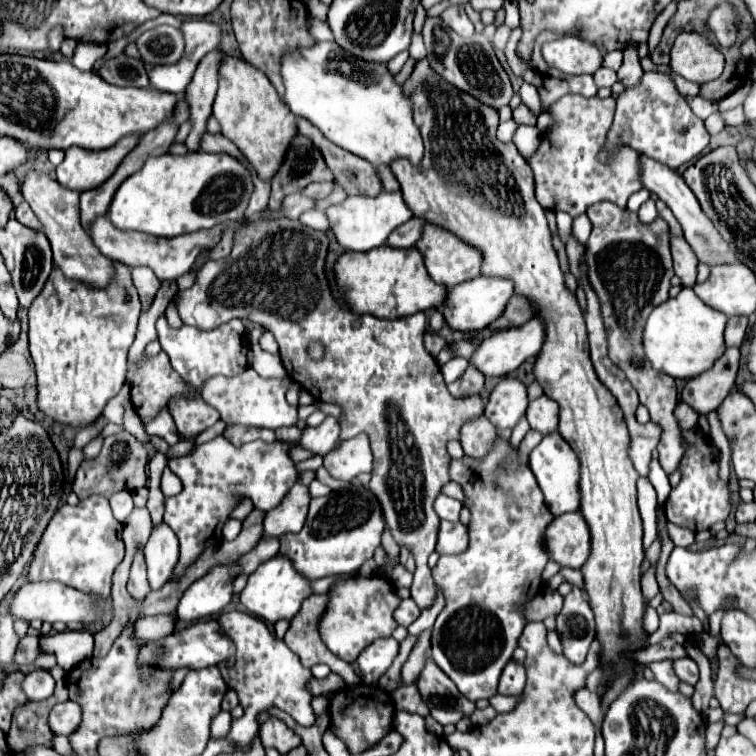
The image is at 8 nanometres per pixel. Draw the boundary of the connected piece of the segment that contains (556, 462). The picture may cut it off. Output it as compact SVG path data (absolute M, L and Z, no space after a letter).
M559 432L545 436L539 446L533 448L533 452L529 454L529 464L539 482L539 488L543 490L545 504L553 516L579 510L579 460Z

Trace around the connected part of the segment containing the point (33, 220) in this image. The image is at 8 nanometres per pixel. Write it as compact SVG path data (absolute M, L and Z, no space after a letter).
M21 202L21 204L17 206L15 216L17 216L17 220L19 220L23 226L27 226L27 228L31 228L31 230L41 230L41 222L39 222L39 218L33 214L31 206L27 206L27 202Z

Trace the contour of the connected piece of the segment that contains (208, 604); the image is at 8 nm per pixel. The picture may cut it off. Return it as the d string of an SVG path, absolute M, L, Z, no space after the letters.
M239 562L213 566L205 576L195 580L183 594L177 606L177 616L183 622L193 622L203 616L219 614L233 596L233 582L241 574Z

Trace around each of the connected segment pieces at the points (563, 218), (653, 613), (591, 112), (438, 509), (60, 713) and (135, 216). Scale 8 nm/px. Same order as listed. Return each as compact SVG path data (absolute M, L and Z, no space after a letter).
M562 211L556 212L558 232L563 242L567 242L569 235L572 233L572 221L573 219L569 214Z
M653 606L647 608L647 614L645 614L643 624L645 624L645 630L647 630L649 634L653 634L653 632L657 630L657 626L659 626L659 614L657 614L657 610L655 610Z
M569 94L551 106L551 114L557 118L557 126L543 136L537 154L529 160L535 174L535 194L545 210L565 210L571 216L583 214L591 204L613 202L627 206L633 192L641 190L639 182L639 158L635 150L623 150L611 158L611 166L603 166L597 154L607 142L607 130L611 128L615 114L615 98L583 98Z
M439 496L435 500L435 512L440 519L459 520L459 512L463 508L463 504L459 504L459 500L449 498L449 496Z
M71 700L57 704L49 714L49 726L55 734L69 736L69 734L73 734L75 726L79 726L79 722L81 722L79 704L71 702Z
M197 150L197 152L187 152L179 156L179 154L167 152L159 158L147 158L143 168L133 176L129 176L119 186L107 216L121 230L139 230L145 234L171 238L171 236L179 236L179 234L187 234L203 228L207 230L223 222L241 220L247 208L251 190L253 190L251 172L237 158L231 158L229 154L207 154L203 150Z

